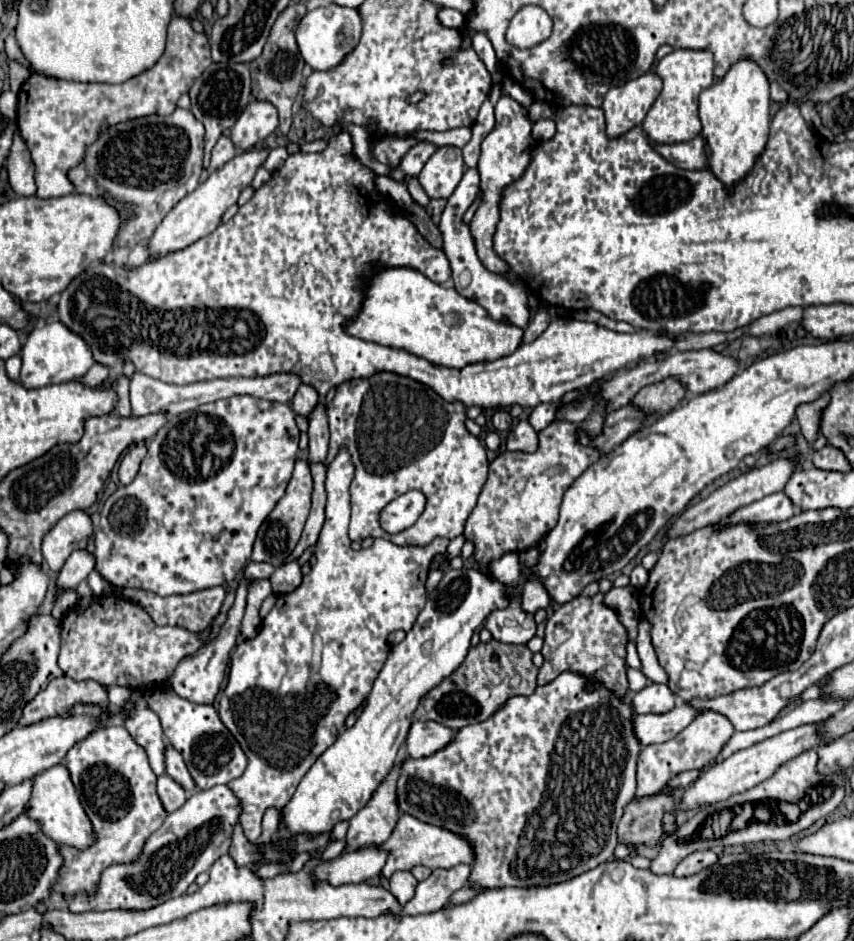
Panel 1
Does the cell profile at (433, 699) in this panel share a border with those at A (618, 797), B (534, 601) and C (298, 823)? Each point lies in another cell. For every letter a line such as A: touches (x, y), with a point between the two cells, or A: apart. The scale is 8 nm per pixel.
A: touches (496, 710)
B: apart
C: touches (441, 681)

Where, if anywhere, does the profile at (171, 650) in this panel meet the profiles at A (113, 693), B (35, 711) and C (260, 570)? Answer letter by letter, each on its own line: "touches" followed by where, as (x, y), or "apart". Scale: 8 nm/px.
A: touches (116, 685)
B: touches (84, 679)
C: apart

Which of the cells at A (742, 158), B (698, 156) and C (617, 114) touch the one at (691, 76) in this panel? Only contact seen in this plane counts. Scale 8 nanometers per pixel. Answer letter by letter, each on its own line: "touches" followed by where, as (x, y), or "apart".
A: touches (698, 106)
B: touches (677, 143)
C: touches (657, 96)

